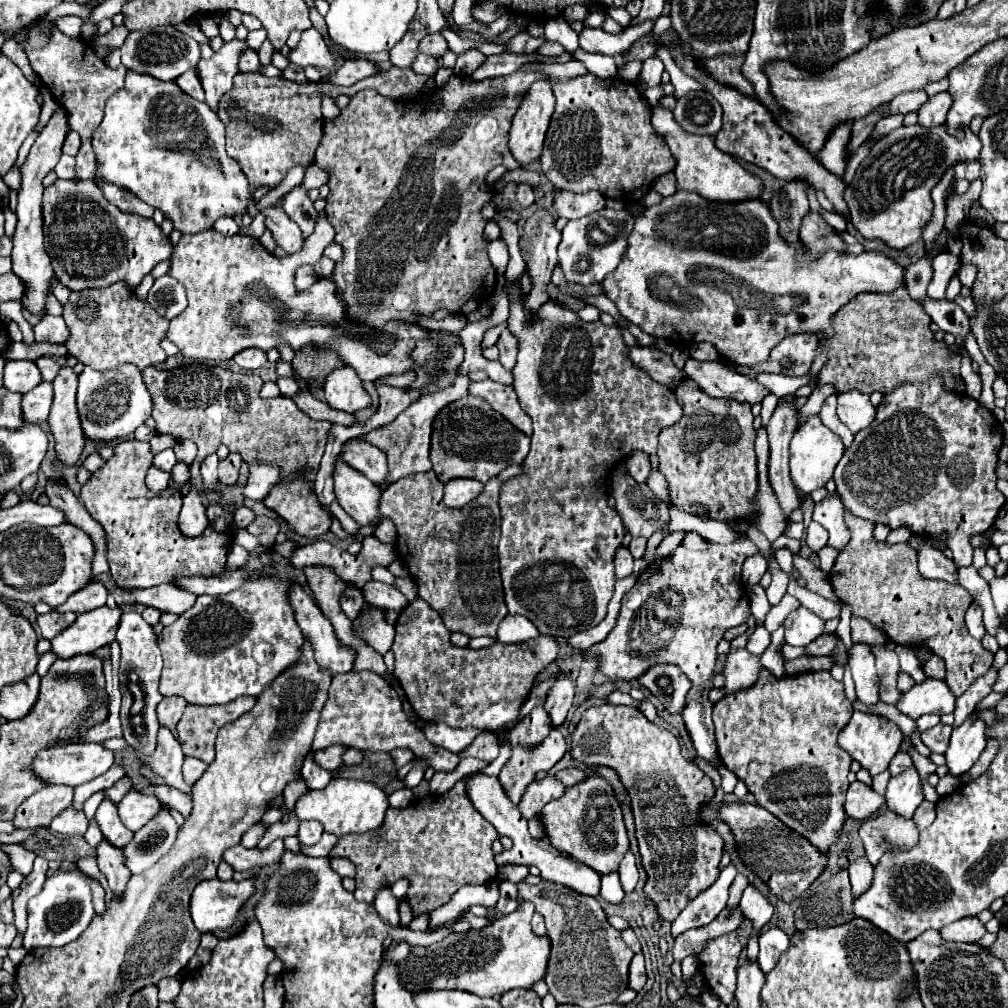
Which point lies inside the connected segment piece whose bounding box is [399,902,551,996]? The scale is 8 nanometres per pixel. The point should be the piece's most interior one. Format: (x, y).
(507, 954)

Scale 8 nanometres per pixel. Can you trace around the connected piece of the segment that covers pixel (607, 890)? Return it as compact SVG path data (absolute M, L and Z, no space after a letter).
M611 872L611 874L605 874L601 878L601 892L599 896L609 902L609 904L619 904L625 896L623 888L621 888L621 882L619 882L619 874L617 872Z

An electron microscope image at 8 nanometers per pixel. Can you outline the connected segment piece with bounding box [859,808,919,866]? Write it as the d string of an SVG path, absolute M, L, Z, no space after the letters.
M885 808L863 820L859 836L863 840L867 860L875 866L887 848L897 848L897 840L903 840L903 846L913 846L917 842L919 828L911 818L903 818Z

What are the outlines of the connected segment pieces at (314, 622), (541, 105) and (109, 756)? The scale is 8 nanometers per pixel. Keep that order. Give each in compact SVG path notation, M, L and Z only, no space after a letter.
M293 588L291 592L293 608L297 608L297 624L303 636L311 642L315 660L321 670L331 672L331 676L351 672L355 666L355 650L343 646L323 612L313 604L313 596L305 588Z
M537 80L521 98L511 126L509 148L519 164L529 164L541 156L545 132L555 108L555 96L549 80Z
M89 742L89 744L69 744L65 748L49 748L45 752L37 754L37 760L33 760L33 772L41 776L47 784L65 784L65 786L79 786L85 784L103 772L107 772L115 762L115 754L105 748L101 742Z

